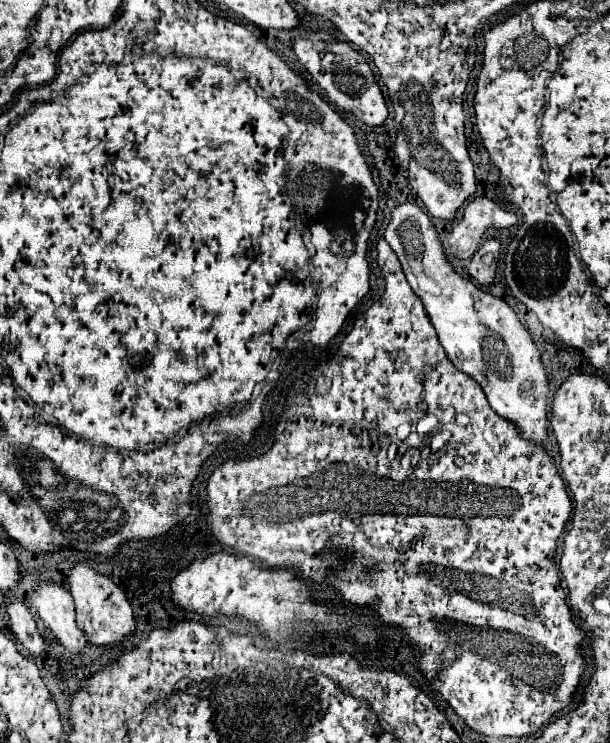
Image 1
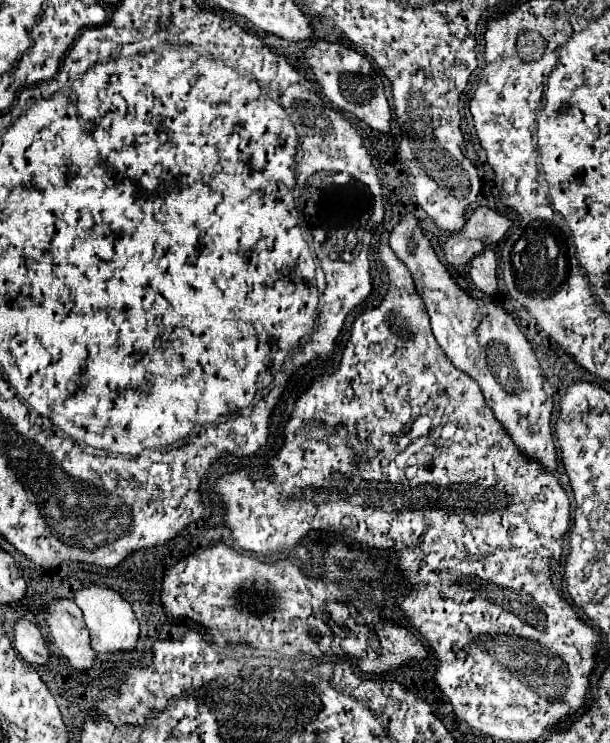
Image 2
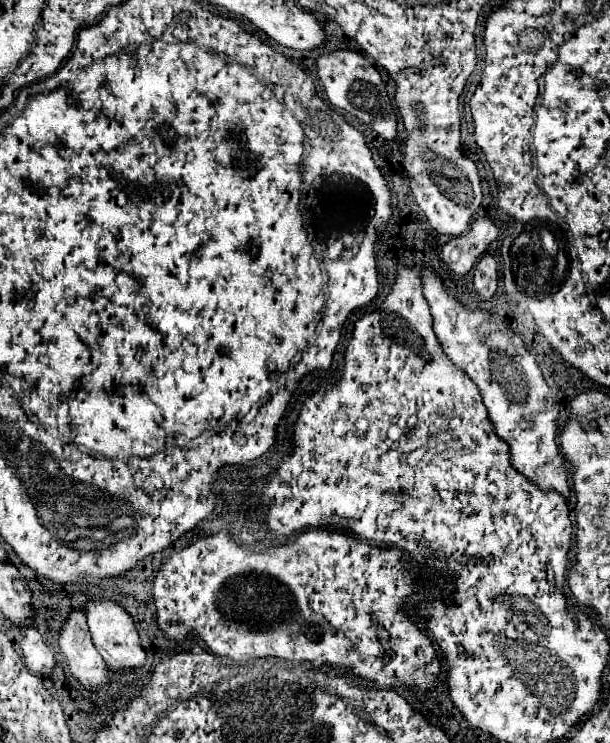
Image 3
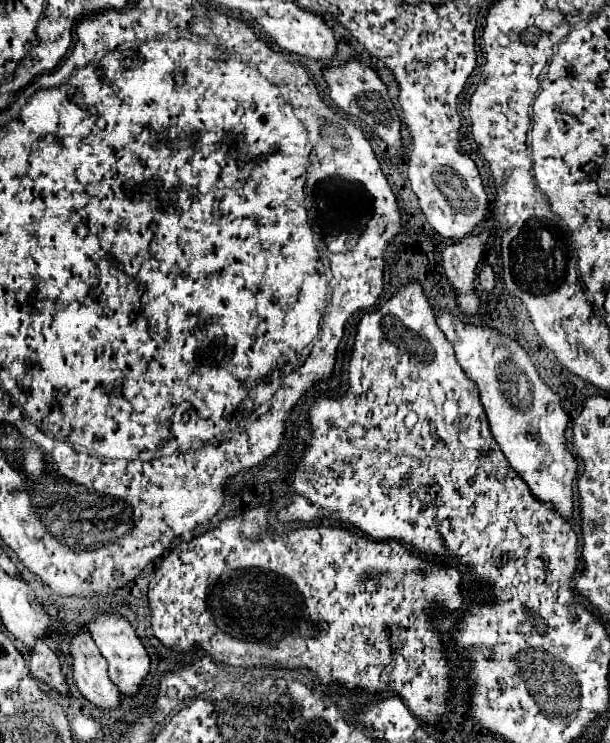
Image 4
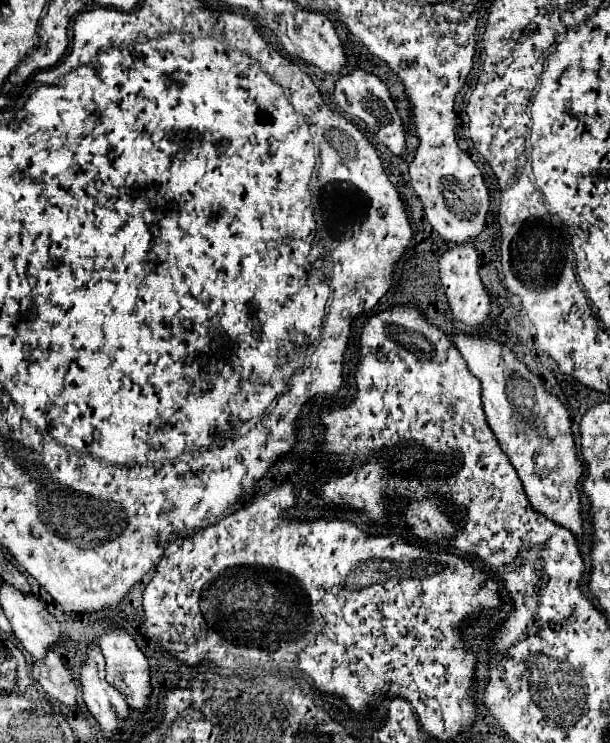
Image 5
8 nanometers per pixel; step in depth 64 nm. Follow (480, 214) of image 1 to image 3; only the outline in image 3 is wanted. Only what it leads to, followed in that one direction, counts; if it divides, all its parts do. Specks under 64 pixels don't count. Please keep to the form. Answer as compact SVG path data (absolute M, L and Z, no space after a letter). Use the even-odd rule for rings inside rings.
M476 218L462 236L452 238L442 248L442 260L444 264L456 274L456 276L468 276L474 268L476 260L488 250L488 244L498 238L498 234L504 228L496 226L490 218Z

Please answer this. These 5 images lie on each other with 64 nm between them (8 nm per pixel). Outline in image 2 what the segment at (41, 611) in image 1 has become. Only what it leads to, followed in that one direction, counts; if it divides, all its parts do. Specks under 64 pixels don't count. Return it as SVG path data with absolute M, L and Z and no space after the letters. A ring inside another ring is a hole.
M56 600L44 610L46 624L60 652L76 672L90 672L98 654L90 646L90 636L80 608L72 600Z

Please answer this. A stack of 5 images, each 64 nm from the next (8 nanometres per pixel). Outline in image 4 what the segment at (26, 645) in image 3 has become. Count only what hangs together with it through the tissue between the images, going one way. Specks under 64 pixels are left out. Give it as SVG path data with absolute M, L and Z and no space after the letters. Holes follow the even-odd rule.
M42 640L36 642L36 650L28 656L28 662L30 662L30 672L34 678L46 682L52 690L56 690L62 696L68 694L68 684L60 668L58 654L46 642Z

